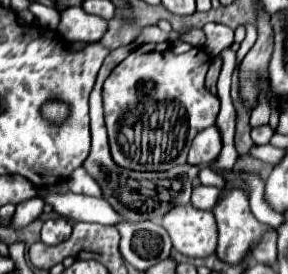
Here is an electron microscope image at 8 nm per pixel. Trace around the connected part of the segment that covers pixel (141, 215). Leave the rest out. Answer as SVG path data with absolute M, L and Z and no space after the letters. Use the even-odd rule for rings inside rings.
M127 45L127 47L119 47L119 49L113 49L103 65L101 65L101 71L97 75L97 81L95 81L95 87L91 91L91 151L89 151L89 157L83 161L83 169L99 183L101 191L103 191L103 199L127 221L131 223L137 223L137 221L161 221L163 215L167 215L173 207L177 205L187 205L189 199L191 199L191 193L193 193L193 179L199 175L199 171L205 167L205 165L189 165L189 163L183 163L183 165L177 165L177 167L171 167L167 171L131 171L131 169L125 169L121 165L117 165L111 157L111 151L109 151L109 139L107 139L107 129L105 129L105 121L103 121L103 83L105 79L109 77L109 73L115 69L115 65L119 65L131 51L133 51L135 45ZM99 143L105 143L103 151L99 151Z

